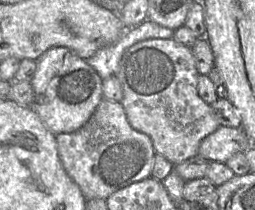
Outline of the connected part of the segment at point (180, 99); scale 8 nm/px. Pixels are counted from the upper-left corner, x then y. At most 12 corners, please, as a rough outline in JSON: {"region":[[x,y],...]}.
{"region":[[129,47],[116,77],[131,127],[174,166],[220,126],[192,49]]}

